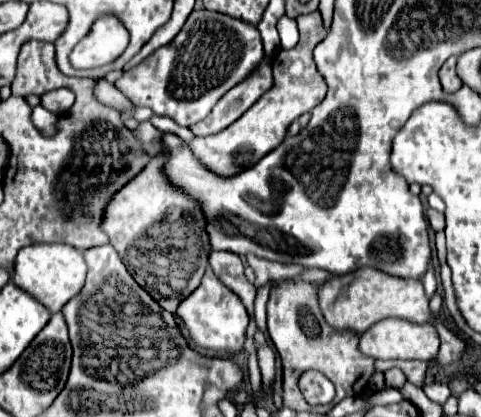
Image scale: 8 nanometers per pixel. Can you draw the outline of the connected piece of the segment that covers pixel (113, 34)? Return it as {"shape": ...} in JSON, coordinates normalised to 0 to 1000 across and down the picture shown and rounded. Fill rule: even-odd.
{"shape":[[[212,38],[191,72],[170,91],[150,129],[146,153],[154,163],[204,163],[241,144],[266,110],[266,72],[237,43]]]}

